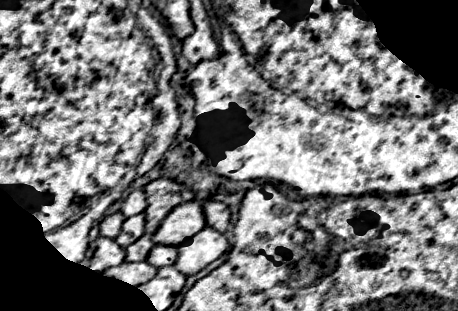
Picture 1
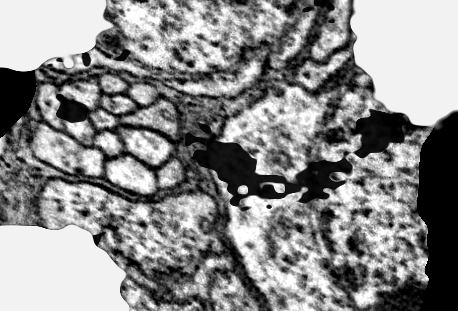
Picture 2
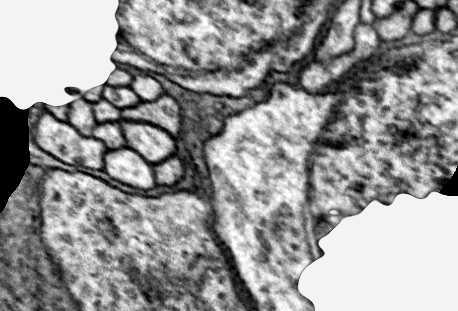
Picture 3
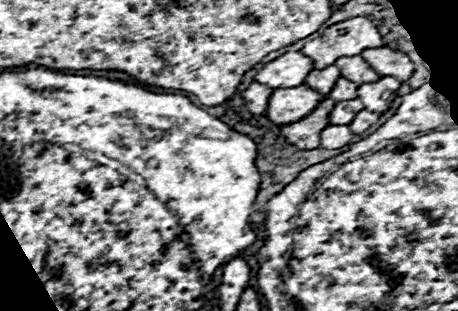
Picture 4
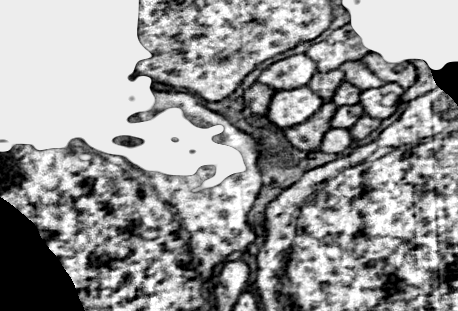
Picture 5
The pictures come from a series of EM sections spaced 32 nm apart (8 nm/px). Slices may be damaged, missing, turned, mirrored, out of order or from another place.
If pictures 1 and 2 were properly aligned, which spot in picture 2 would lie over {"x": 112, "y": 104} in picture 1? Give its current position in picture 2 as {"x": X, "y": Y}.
{"x": 220, "y": 28}

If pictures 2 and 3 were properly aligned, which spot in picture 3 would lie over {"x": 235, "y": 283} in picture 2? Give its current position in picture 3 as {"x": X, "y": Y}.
{"x": 227, "y": 283}

